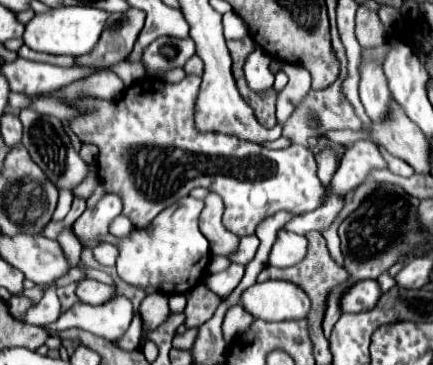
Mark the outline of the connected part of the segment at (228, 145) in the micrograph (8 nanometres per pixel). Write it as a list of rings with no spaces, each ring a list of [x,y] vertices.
[[[187,75],[179,83],[167,83],[163,79],[143,79],[137,85],[125,89],[125,93],[117,101],[99,101],[95,97],[79,97],[79,101],[71,101],[69,107],[75,107],[79,113],[69,121],[71,131],[81,139],[81,143],[93,143],[99,147],[99,179],[107,193],[115,193],[123,201],[123,215],[131,219],[131,223],[143,227],[149,225],[165,207],[173,205],[181,197],[195,187],[205,187],[217,193],[225,203],[225,227],[237,237],[255,235],[259,221],[275,215],[277,211],[287,211],[291,215],[303,215],[315,211],[323,205],[327,193],[335,193],[345,197],[349,191],[357,189],[369,173],[377,169],[387,169],[387,161],[383,159],[377,145],[371,141],[357,141],[343,155],[343,163],[339,165],[335,177],[329,187],[323,187],[317,177],[317,167],[313,153],[303,145],[291,145],[281,151],[273,151],[267,147],[259,147],[249,141],[239,141],[237,137],[227,137],[221,133],[199,133],[193,121],[193,105],[195,93],[201,85],[201,77]]]

